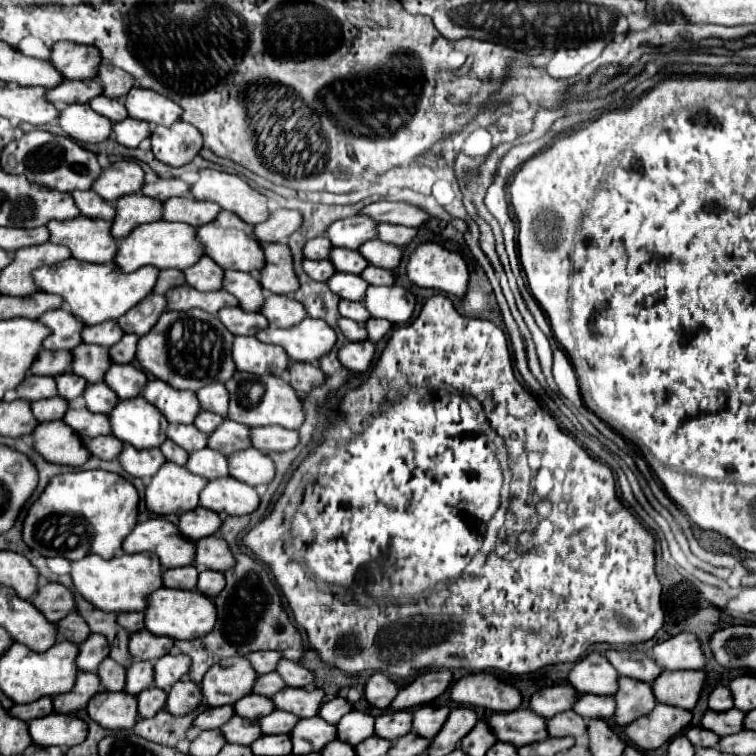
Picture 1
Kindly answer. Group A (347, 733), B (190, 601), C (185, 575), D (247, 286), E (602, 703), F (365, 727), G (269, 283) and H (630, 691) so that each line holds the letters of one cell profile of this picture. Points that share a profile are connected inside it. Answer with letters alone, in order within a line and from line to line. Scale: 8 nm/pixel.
A F
B
C
D
E
G
H

